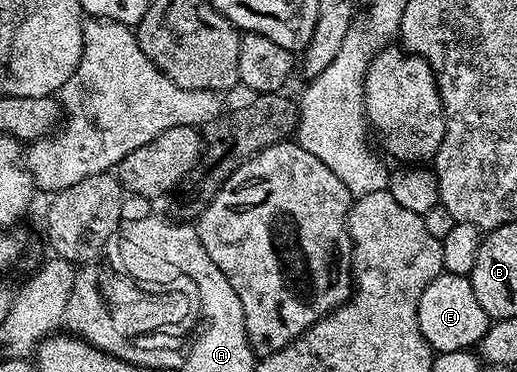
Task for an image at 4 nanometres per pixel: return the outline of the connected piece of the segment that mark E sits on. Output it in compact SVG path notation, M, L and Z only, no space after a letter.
M445 272L426 284L418 304L418 324L433 351L445 354L475 347L488 331L490 319L482 304L478 304L478 296L474 296L471 277Z

